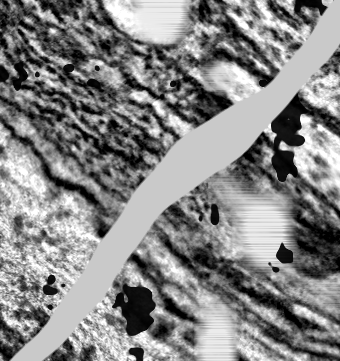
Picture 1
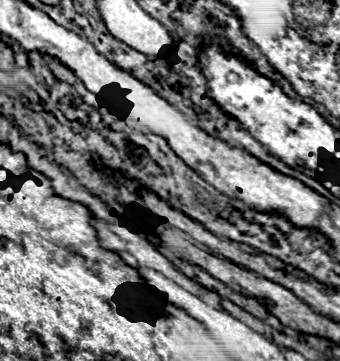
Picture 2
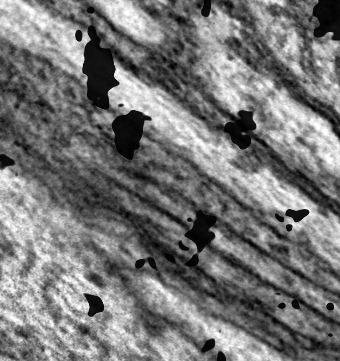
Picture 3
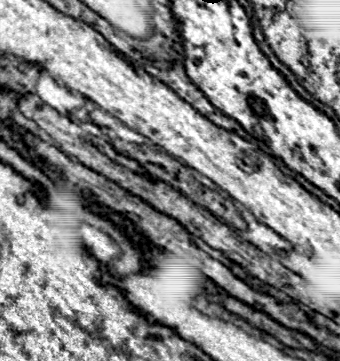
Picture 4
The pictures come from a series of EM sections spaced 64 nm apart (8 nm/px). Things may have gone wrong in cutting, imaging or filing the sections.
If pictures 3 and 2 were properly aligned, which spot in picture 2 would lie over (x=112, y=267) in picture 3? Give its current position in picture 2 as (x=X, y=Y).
(x=113, y=264)

